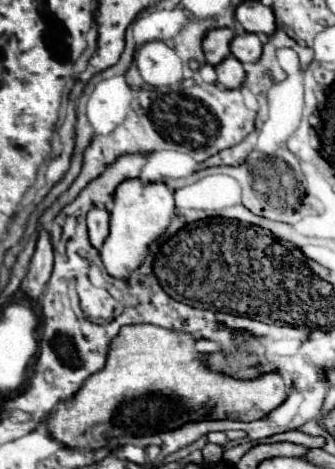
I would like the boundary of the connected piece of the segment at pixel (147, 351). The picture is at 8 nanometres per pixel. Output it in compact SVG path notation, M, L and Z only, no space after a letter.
M158 325L122 327L104 371L92 375L72 403L60 403L58 411L46 421L48 431L54 439L72 449L100 449L106 447L110 437L146 437L178 429L190 421L258 421L280 407L290 395L290 389L280 373L262 373L256 379L234 379L222 371L212 371L204 359L206 355L196 349L196 337L192 333L164 329Z

